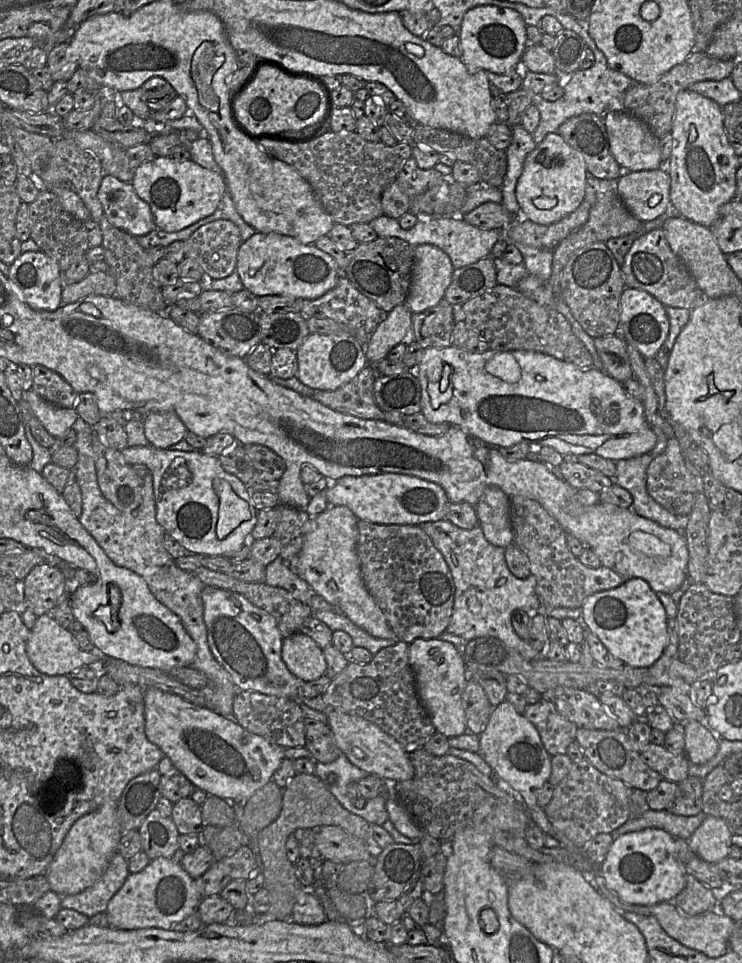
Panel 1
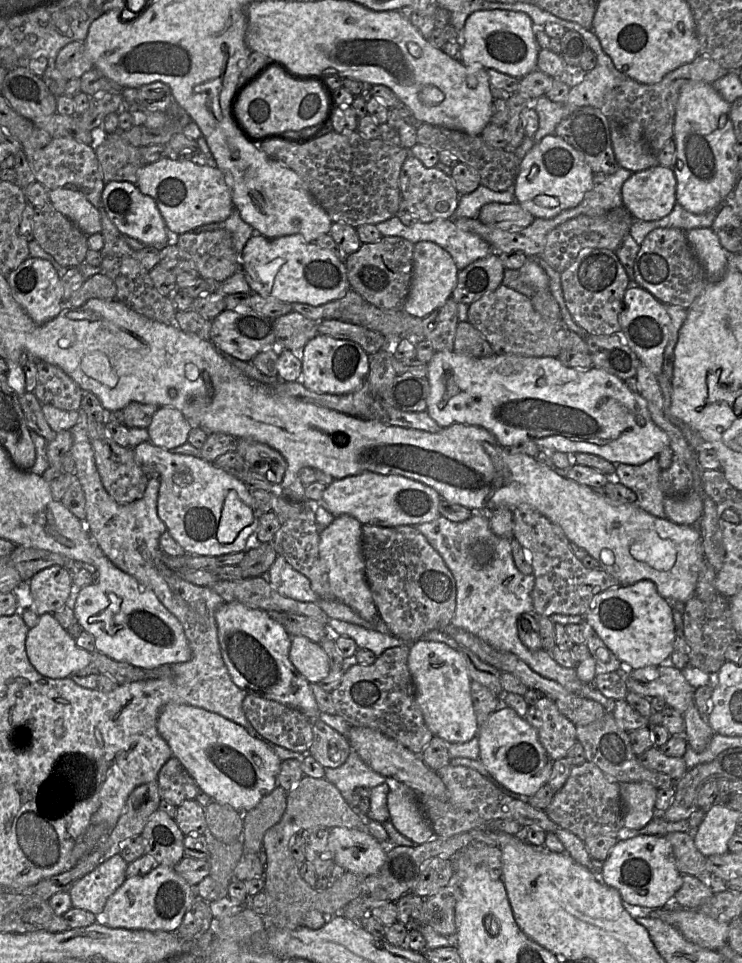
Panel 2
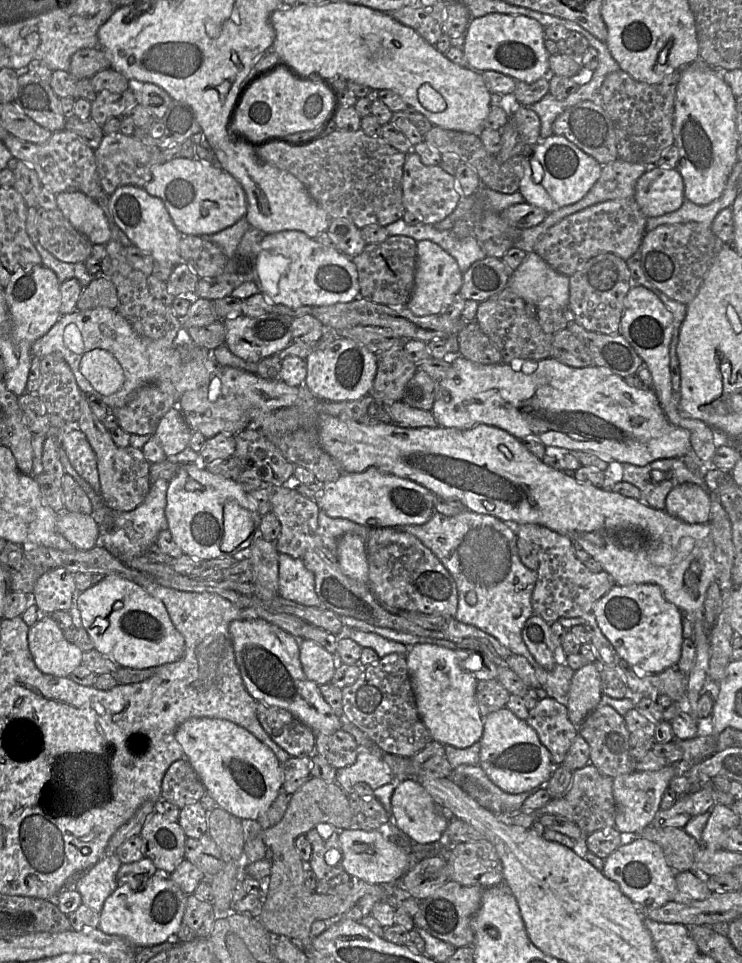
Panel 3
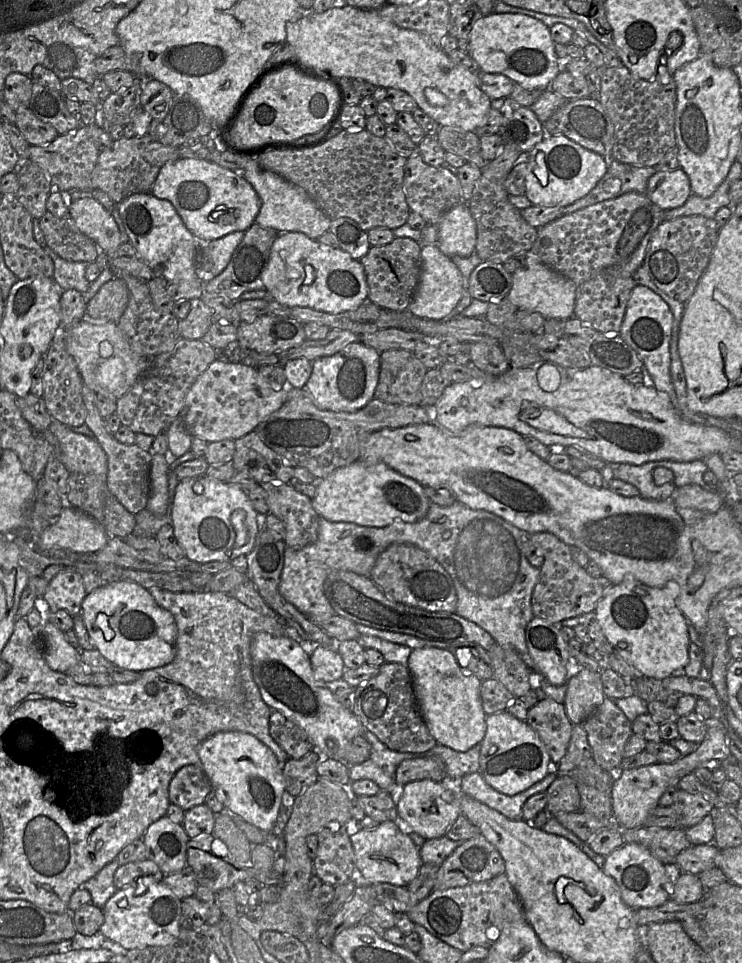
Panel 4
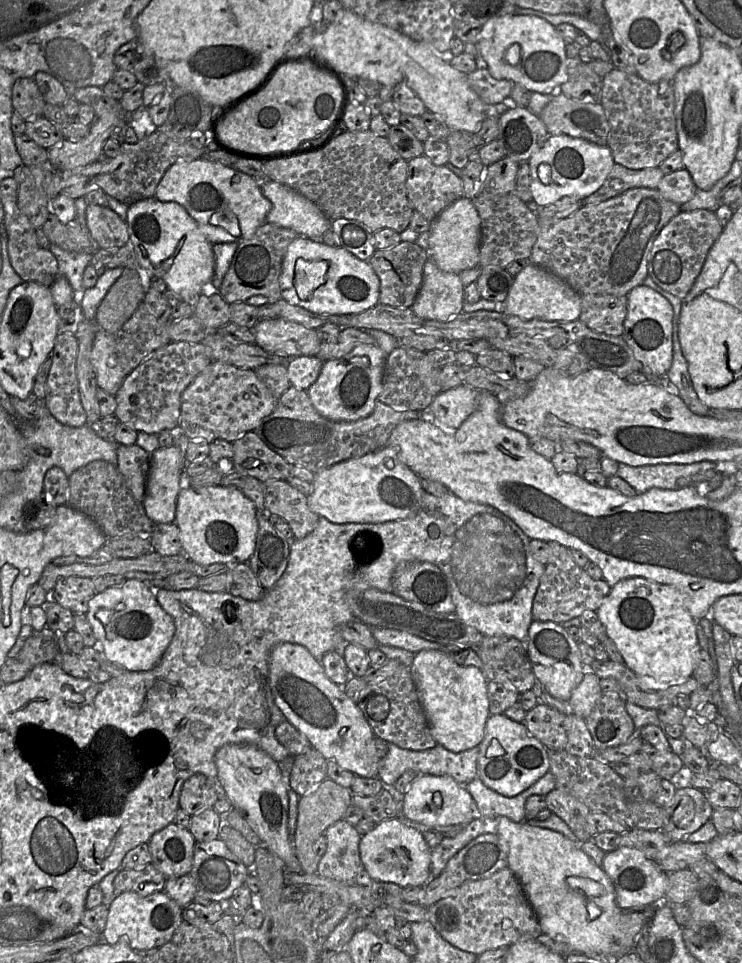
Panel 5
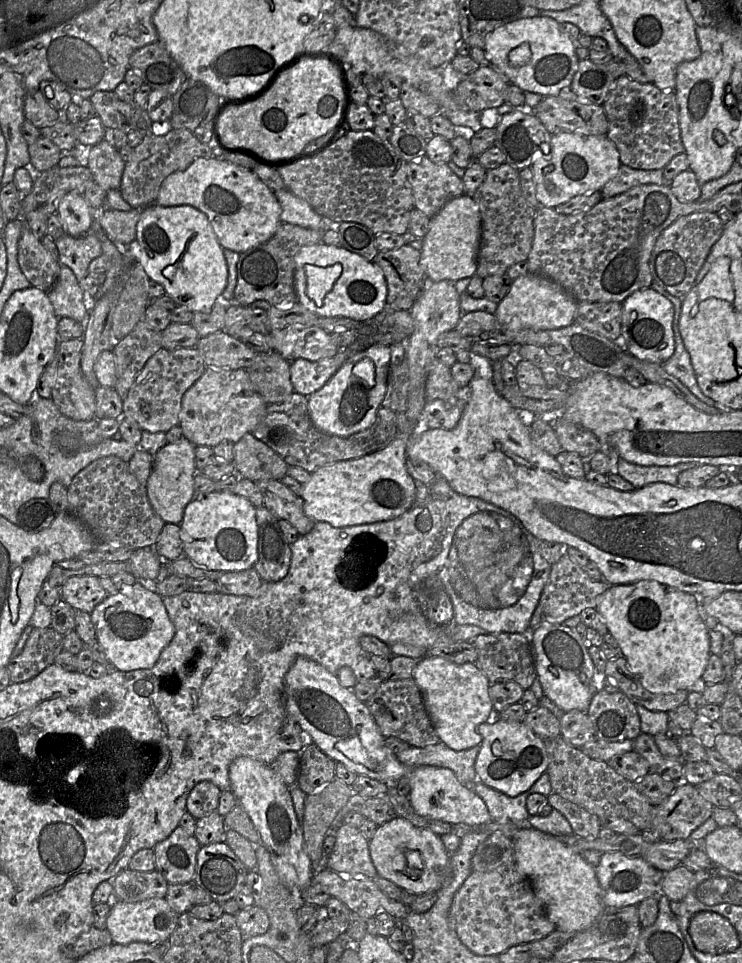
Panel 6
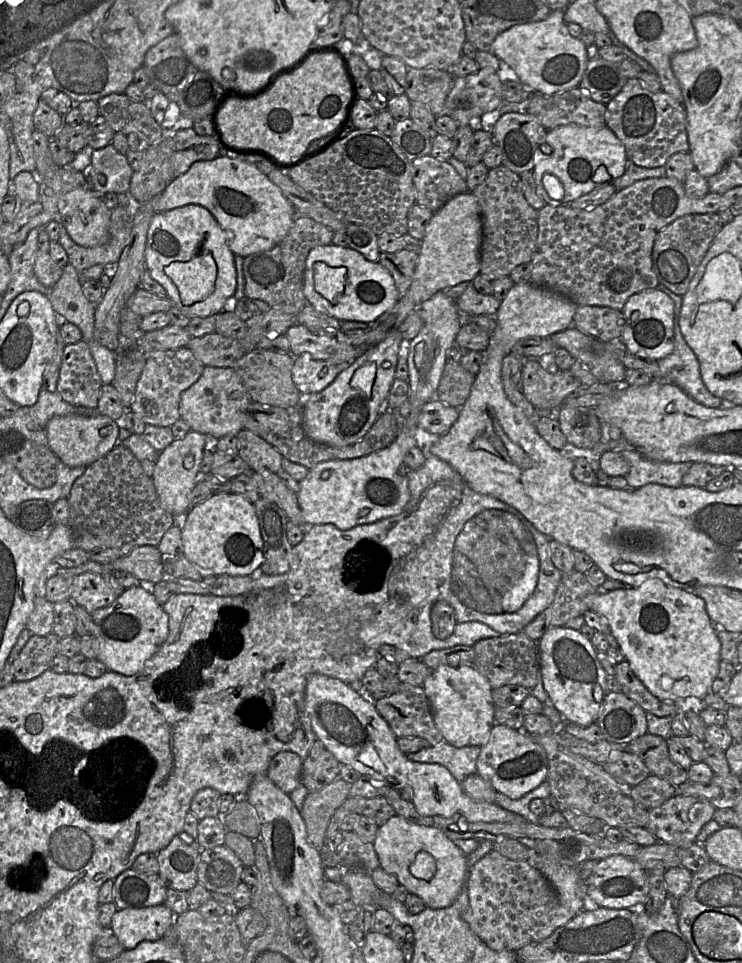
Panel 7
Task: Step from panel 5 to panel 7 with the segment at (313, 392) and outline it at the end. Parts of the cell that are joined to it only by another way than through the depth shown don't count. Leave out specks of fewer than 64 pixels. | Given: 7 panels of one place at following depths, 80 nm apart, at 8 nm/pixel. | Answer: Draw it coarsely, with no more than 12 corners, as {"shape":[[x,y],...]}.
{"shape":[[397,329],[324,390],[305,396],[308,438],[342,447],[386,405],[402,340]]}

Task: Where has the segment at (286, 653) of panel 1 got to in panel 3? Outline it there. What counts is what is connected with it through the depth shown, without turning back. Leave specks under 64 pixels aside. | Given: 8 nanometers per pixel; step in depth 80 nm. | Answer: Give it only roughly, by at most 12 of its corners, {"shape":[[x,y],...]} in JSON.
{"shape":[[301,639],[307,678],[329,684],[338,660],[318,643]]}

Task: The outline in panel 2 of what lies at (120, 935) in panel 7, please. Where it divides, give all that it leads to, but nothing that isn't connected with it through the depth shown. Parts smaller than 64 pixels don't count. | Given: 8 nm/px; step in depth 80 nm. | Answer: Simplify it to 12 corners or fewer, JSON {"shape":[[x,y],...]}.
{"shape":[[174,868],[125,879],[99,922],[176,932],[196,897]]}

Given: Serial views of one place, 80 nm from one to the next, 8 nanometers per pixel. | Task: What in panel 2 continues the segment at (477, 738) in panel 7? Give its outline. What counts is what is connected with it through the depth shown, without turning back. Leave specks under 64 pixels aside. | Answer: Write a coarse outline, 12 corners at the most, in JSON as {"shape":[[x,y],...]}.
{"shape":[[410,644],[416,703],[434,736],[465,743],[479,727],[464,657]]}

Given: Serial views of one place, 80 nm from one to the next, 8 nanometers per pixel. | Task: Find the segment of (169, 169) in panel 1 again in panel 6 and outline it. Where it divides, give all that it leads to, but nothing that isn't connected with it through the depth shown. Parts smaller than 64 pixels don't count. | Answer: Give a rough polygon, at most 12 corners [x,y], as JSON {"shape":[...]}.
{"shape":[[197,158],[163,181],[152,204],[193,206],[238,253],[282,224],[253,169]]}

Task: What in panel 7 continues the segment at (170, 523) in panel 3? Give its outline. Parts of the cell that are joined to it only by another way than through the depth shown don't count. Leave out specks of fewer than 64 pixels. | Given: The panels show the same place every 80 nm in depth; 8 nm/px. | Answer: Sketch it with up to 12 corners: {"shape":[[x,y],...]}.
{"shape":[[213,493],[182,518],[183,555],[215,575],[255,576],[254,504]]}

